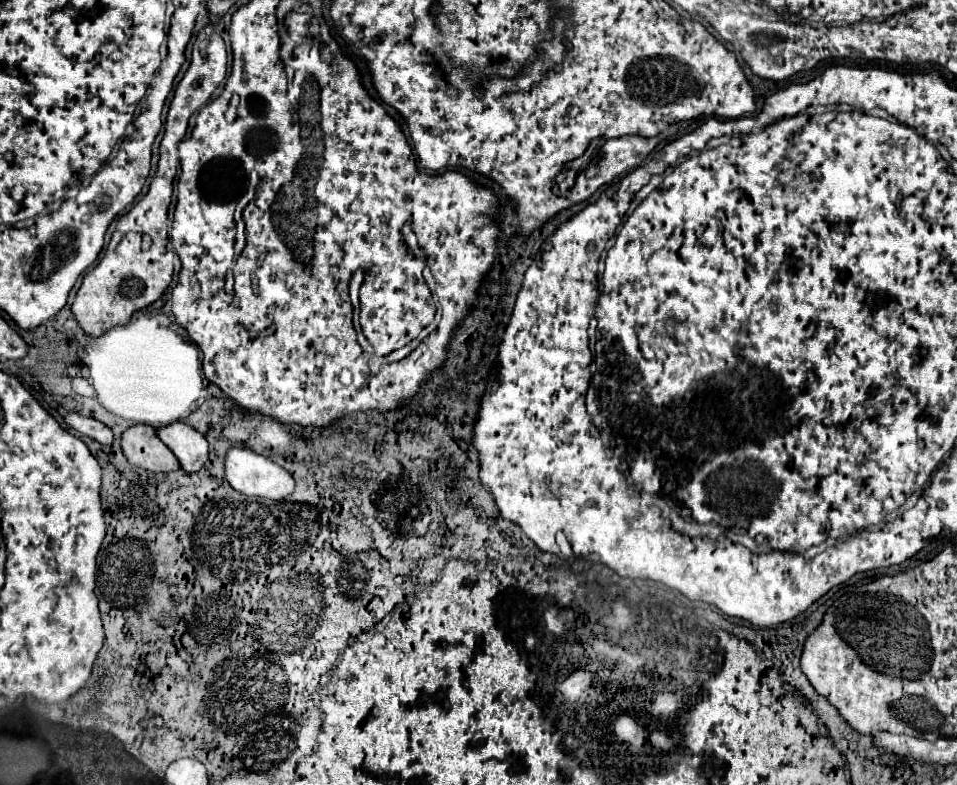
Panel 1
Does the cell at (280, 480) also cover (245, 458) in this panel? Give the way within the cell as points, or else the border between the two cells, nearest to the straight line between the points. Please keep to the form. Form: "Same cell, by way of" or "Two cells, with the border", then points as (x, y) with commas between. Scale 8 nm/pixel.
Same cell, by way of (264, 467)

